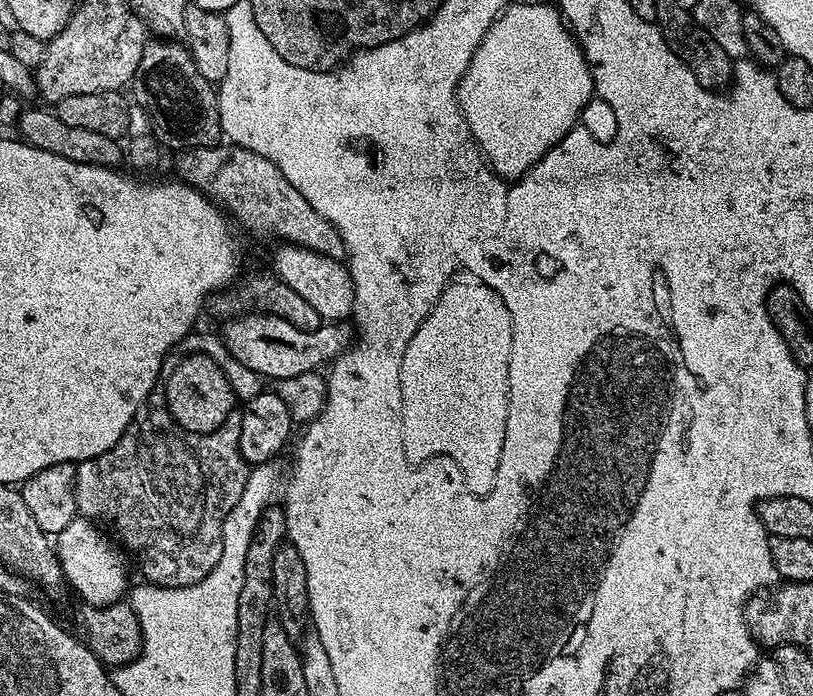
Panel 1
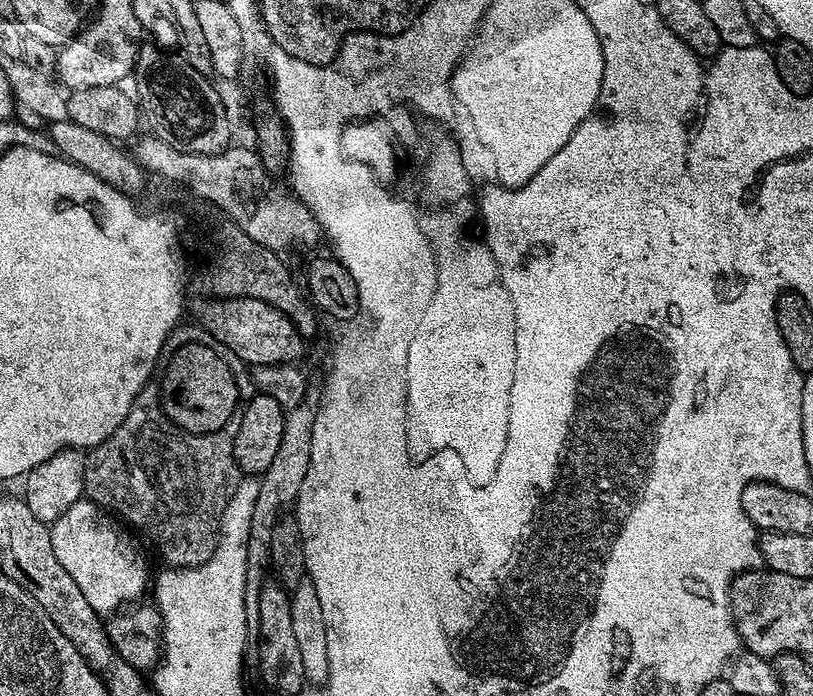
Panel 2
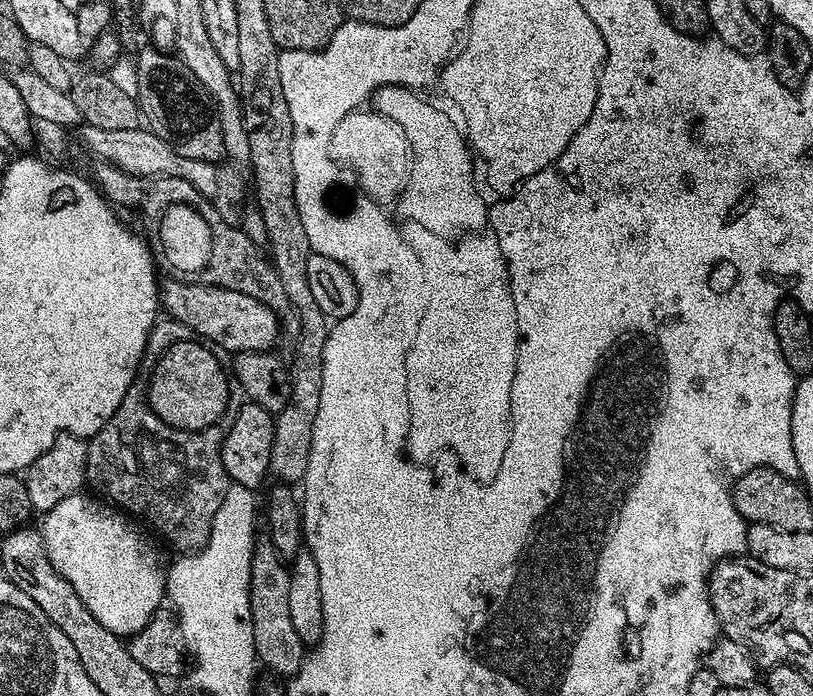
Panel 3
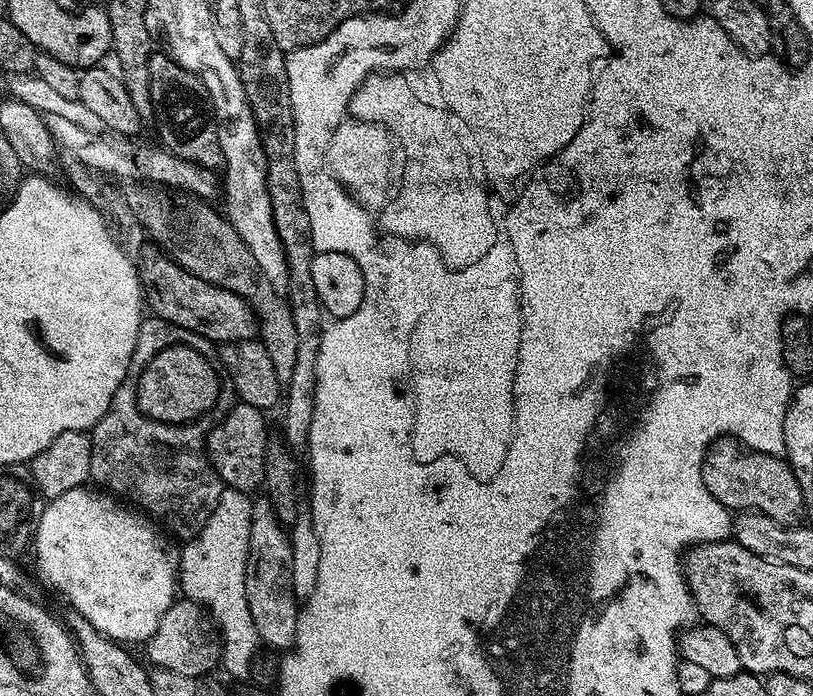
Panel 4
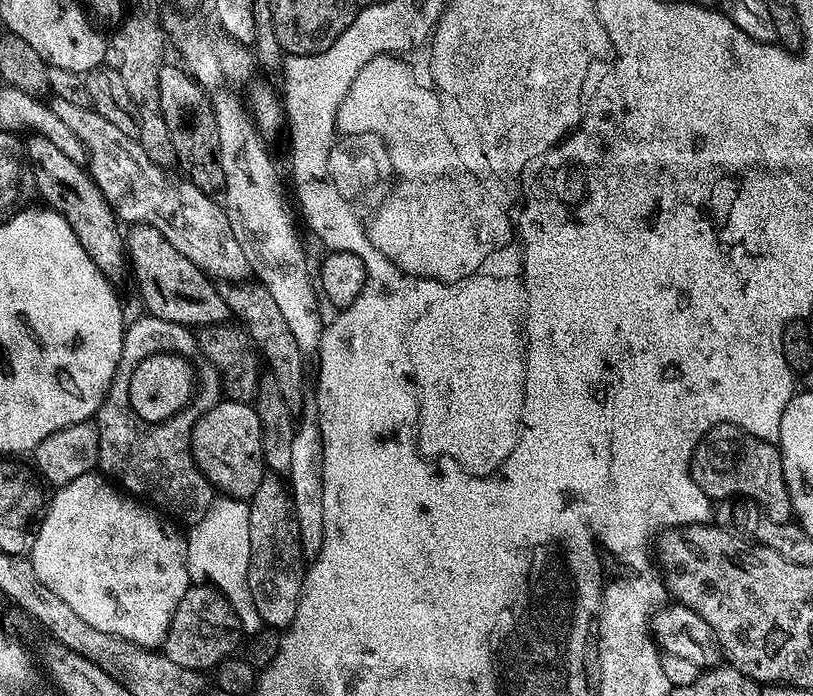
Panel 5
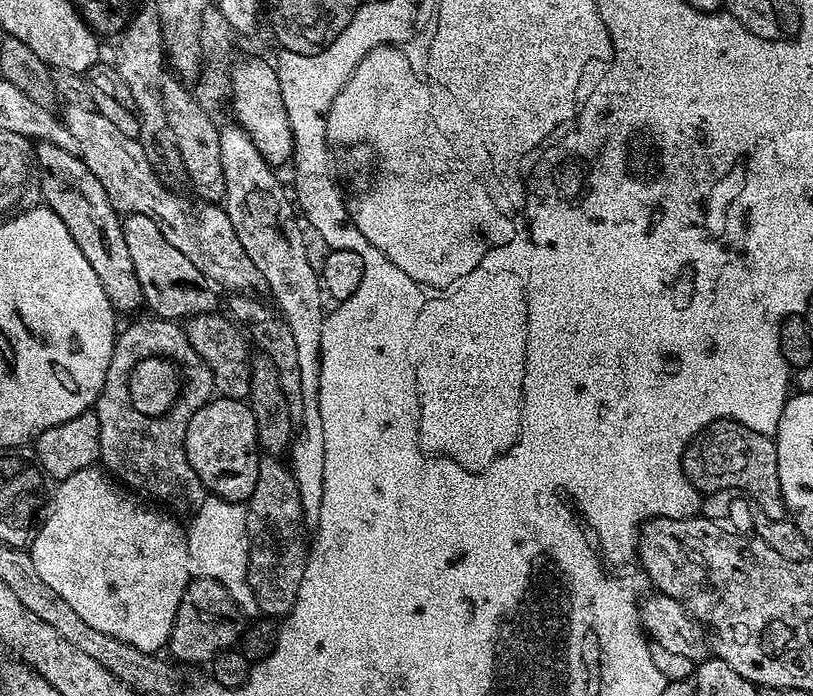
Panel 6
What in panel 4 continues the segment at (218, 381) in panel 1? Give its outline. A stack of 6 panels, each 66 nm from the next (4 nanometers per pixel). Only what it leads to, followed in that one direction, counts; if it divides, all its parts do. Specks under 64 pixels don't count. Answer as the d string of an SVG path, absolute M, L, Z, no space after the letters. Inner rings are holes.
M176 343L156 353L136 378L136 404L144 416L163 424L191 423L218 398L218 378L211 364L194 348Z

